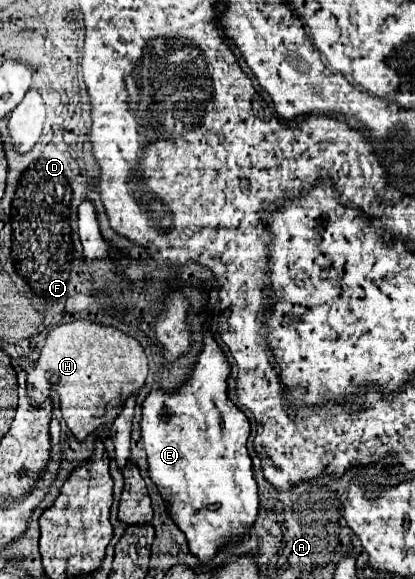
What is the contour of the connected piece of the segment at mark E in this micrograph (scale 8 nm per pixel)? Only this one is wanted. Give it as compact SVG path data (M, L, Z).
M206 327L204 349L198 355L198 361L188 381L172 391L152 389L142 403L140 437L148 455L148 475L164 493L176 525L180 525L188 539L190 551L200 561L210 561L216 549L224 545L230 537L244 535L258 513L258 487L252 475L252 459L246 451L250 421L228 397L228 375L230 365L222 349L214 341L212 331Z

